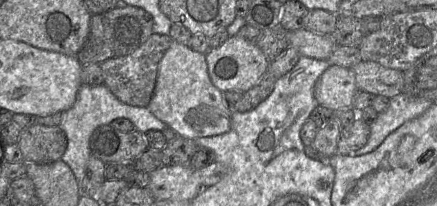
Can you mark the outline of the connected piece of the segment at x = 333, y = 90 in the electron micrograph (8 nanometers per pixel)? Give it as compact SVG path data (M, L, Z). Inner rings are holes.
M330 65L314 86L314 96L318 105L335 113L352 108L353 98L357 91L353 71L338 65Z

